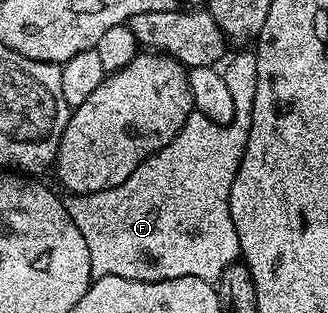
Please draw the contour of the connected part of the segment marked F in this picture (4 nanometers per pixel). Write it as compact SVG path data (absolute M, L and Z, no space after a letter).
M252 52L230 58L227 59L228 67L223 67L222 73L230 88L230 96L234 96L236 111L227 126L219 126L205 114L193 112L174 140L138 164L138 168L134 168L122 184L67 199L70 216L74 224L78 224L78 232L82 232L86 239L86 248L90 248L90 268L96 278L122 276L139 282L161 282L194 276L215 284L220 281L225 268L240 258L238 232L230 216L230 188L240 161L244 159L246 140L250 136L254 96L258 88L258 64Z

